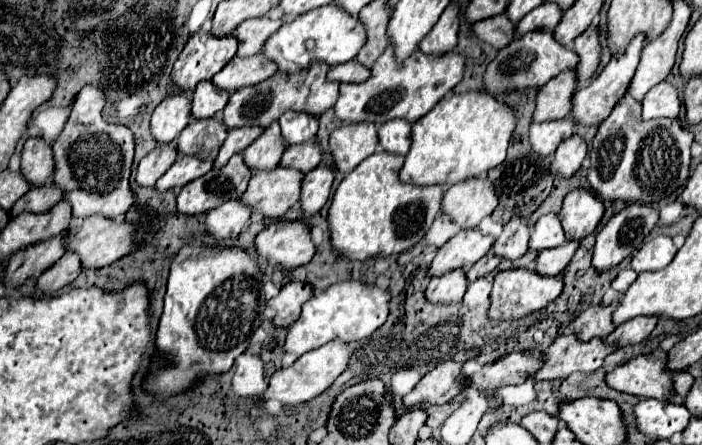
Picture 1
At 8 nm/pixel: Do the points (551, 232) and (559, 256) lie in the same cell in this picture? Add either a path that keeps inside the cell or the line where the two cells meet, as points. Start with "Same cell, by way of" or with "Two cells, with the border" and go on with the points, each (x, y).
Two cells, with the border (539, 252), (546, 249), (553, 249), (554, 247), (559, 247), (560, 245), (566, 243), (567, 240)

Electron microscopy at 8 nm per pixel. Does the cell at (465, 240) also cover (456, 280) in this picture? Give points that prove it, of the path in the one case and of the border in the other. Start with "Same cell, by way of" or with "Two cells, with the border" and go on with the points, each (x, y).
Two cells, with the border (428, 277), (443, 275), (444, 273), (449, 273), (454, 269), (464, 268), (465, 270), (467, 270)

